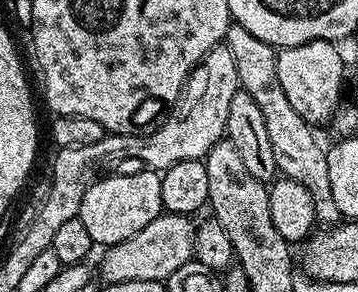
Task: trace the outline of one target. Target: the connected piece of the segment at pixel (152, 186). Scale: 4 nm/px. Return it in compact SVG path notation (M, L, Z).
M155 170L139 171L143 172L119 172L116 176L100 175L92 180L85 190L85 198L81 198L77 218L85 222L85 230L89 230L92 245L110 246L125 242L125 238L133 238L137 230L145 230L145 226L149 226L149 222L153 222L153 218L157 218L164 211L160 173Z

